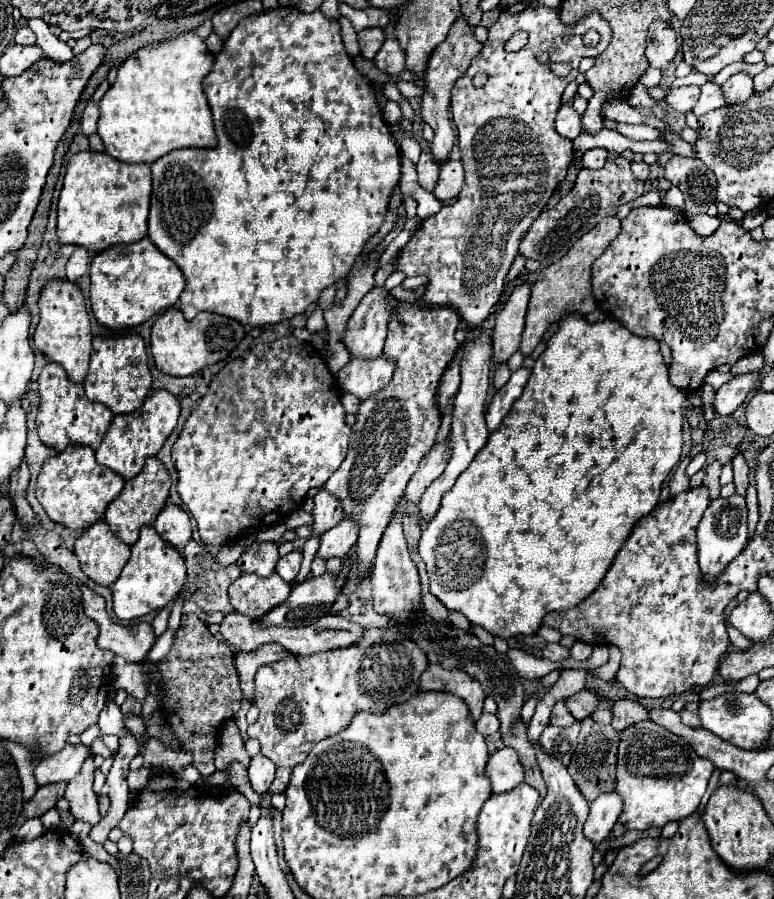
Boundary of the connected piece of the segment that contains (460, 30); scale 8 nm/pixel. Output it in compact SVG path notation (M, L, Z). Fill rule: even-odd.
M460 16L452 24L452 28L448 32L448 38L434 50L434 54L432 54L430 62L428 62L428 70L426 70L426 76L424 76L426 94L424 94L424 100L422 100L422 118L434 130L434 138L430 142L426 142L426 144L428 144L432 156L436 158L438 164L448 160L448 154L450 154L450 150L454 146L454 130L450 126L450 116L448 116L452 86L454 86L456 78L460 78L460 74L468 68L468 62L478 54L478 50L482 50L482 44L474 38L472 28Z

